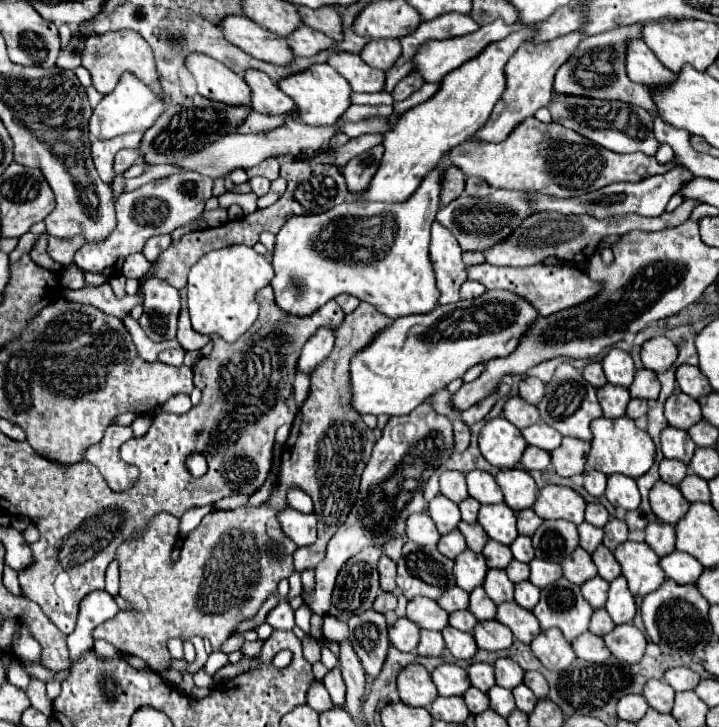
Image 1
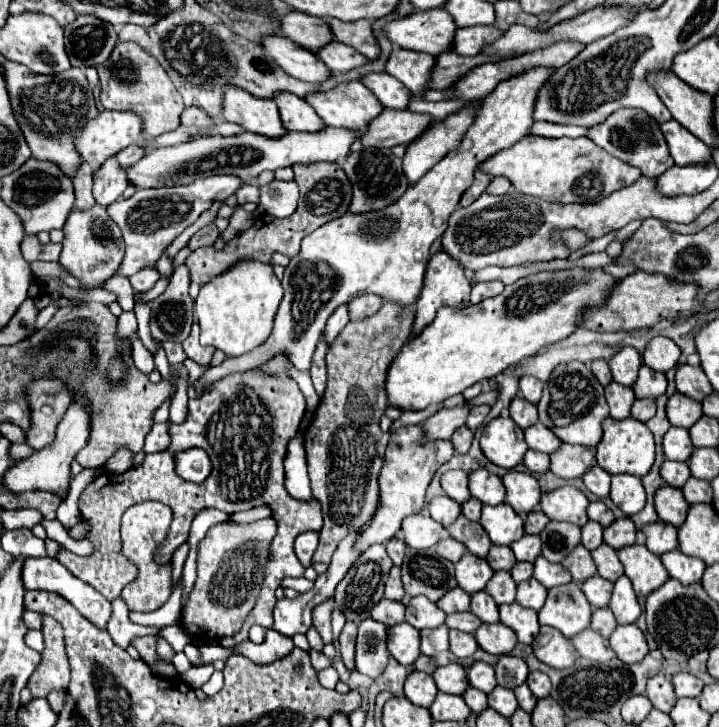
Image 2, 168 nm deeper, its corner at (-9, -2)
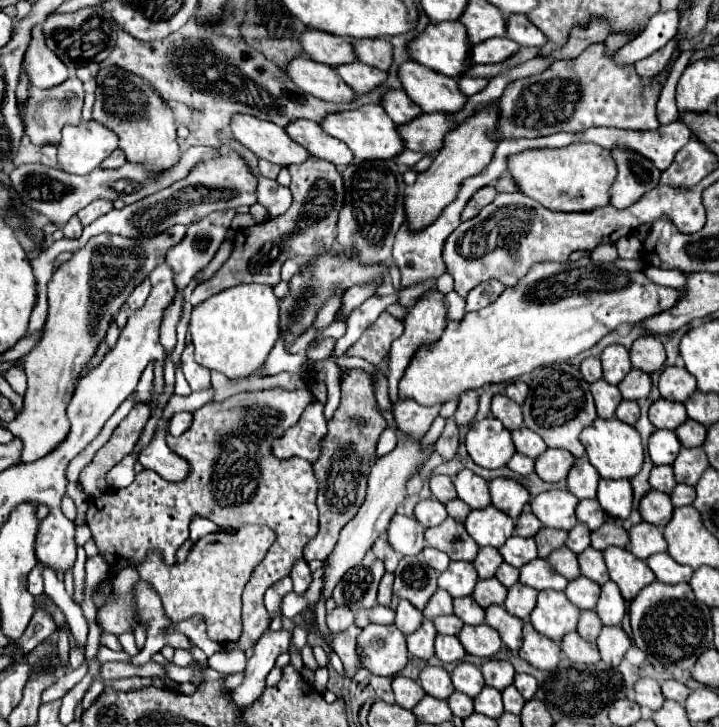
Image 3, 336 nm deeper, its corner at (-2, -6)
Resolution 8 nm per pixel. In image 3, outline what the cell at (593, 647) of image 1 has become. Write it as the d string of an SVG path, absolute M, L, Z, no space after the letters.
M576 631L568 633L560 641L560 649L562 649L564 657L568 657L570 661L576 661L576 663L582 663L582 665L594 665L596 661L600 661L600 651L596 649L596 643L584 641Z

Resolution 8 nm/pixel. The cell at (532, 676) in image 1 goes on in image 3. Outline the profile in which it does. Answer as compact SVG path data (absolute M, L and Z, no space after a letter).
M524 673L522 675L516 675L514 677L514 685L522 693L524 699L534 699L536 689L538 689L538 683L536 683L536 679L532 675L524 675Z

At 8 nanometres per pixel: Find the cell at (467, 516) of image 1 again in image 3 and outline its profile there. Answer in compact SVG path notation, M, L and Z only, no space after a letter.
M460 499L448 501L448 503L446 503L446 509L448 509L450 517L454 517L454 519L460 521L460 523L464 523L466 517L468 517L468 513L470 513L470 507L468 507L464 501L460 501Z

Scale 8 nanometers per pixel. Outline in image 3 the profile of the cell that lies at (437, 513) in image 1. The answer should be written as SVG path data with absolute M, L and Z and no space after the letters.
M426 499L416 505L414 515L424 527L436 527L448 517L448 511L446 511L444 503L440 503L436 499Z

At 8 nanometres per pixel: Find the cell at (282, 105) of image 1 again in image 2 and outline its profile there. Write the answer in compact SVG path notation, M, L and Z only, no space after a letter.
M279 93L279 97L275 97L275 103L279 107L281 113L281 121L289 131L323 131L325 123L323 119L317 117L315 109L301 97L289 95L289 93Z

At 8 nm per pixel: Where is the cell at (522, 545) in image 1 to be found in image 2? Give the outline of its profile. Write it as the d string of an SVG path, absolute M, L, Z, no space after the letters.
M523 535L519 541L509 545L517 557L517 561L535 561L541 555L541 537L539 535Z

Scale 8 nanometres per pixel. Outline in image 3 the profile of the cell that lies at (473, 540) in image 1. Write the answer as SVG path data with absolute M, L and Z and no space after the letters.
M448 517L442 525L426 529L426 543L430 547L436 547L444 553L448 553L450 559L454 561L474 561L478 553L476 541L468 537L468 531L464 529L462 523L456 519Z

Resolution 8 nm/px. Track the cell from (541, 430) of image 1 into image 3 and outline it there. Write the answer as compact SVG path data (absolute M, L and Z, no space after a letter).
M520 427L512 431L512 441L516 445L516 451L522 455L528 455L532 459L540 457L548 447L542 441L542 437L538 437L534 431L530 431L528 427Z

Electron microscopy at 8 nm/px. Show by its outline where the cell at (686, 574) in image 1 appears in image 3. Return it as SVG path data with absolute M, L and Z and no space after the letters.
M656 553L652 557L648 557L648 567L654 571L656 579L662 583L688 583L694 569L688 565L680 565L676 563L668 553Z

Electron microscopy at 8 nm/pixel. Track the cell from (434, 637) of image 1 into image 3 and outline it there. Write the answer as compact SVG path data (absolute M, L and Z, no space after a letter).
M424 619L422 627L406 637L410 655L414 655L414 657L418 657L418 659L430 659L430 657L434 655L432 645L434 645L436 635L438 635L438 633L436 633L436 629L434 629L434 623L432 623L430 619Z

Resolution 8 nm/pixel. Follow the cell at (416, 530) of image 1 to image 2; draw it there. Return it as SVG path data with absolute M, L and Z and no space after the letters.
M425 513L403 519L401 535L411 549L431 549L443 537L443 527Z

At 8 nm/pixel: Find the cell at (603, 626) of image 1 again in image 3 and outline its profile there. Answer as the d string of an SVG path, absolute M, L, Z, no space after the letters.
M582 611L578 629L576 629L580 633L580 637L586 641L596 641L600 629L602 629L602 621L600 621L600 617L596 617L596 611Z

